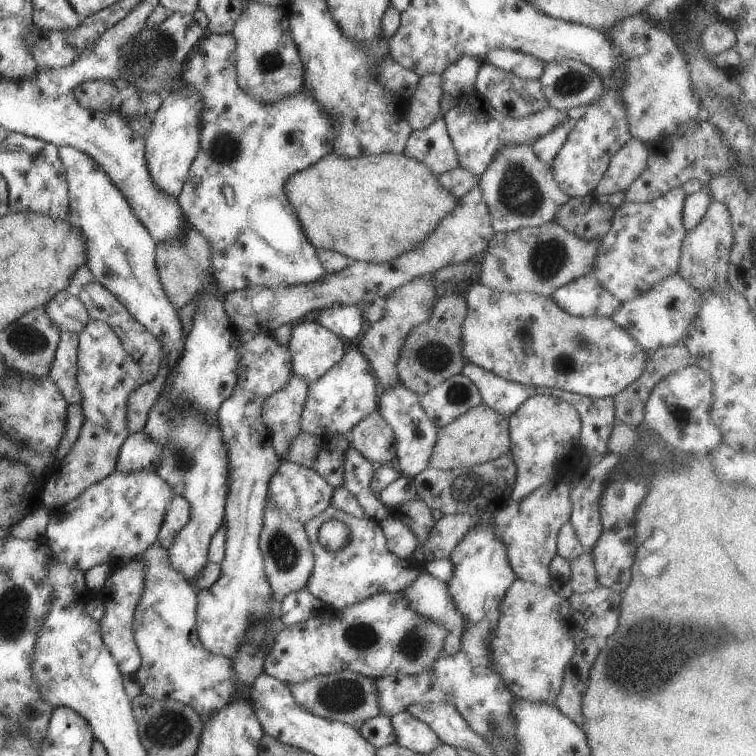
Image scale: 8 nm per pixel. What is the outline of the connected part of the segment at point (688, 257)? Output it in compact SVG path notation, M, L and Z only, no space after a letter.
M712 200L702 220L684 235L678 269L680 276L697 289L708 286L710 289L728 287L729 256L734 235L735 230L727 206L723 202Z

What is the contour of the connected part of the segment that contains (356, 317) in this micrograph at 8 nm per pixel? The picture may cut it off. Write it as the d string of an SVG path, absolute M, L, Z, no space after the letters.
M362 303L355 305L332 306L318 314L319 323L337 334L340 338L354 340L362 330L365 320L365 308Z

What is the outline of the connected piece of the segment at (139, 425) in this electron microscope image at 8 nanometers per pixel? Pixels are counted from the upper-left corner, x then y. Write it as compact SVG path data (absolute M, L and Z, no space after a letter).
M156 376L130 393L127 402L127 429L130 435L144 428L150 409L154 406L164 385L164 380Z

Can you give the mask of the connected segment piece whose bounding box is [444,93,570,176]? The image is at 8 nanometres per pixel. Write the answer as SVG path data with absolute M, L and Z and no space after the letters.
M472 94L459 99L457 105L445 113L445 123L454 148L458 153L459 166L471 170L478 176L486 170L494 155L506 145L533 144L533 142L548 134L553 128L560 126L570 116L565 111L546 107L527 117L514 118L503 115L496 110L489 100L481 94Z

